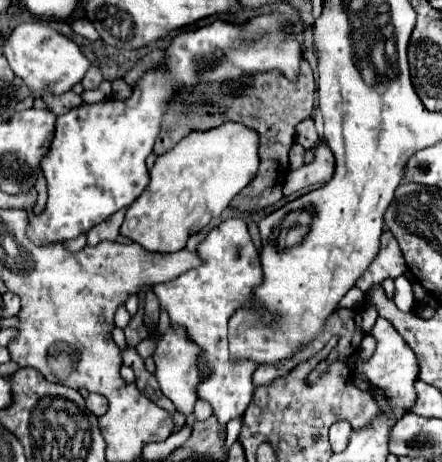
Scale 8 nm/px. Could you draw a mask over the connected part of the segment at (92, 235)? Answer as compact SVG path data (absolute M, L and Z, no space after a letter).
M127 207L119 209L117 213L113 213L109 219L101 221L99 225L95 225L93 229L89 229L87 233L87 239L89 239L89 245L97 245L99 241L103 239L109 239L109 241L115 241L119 237L119 227L123 223L123 217L127 213Z

